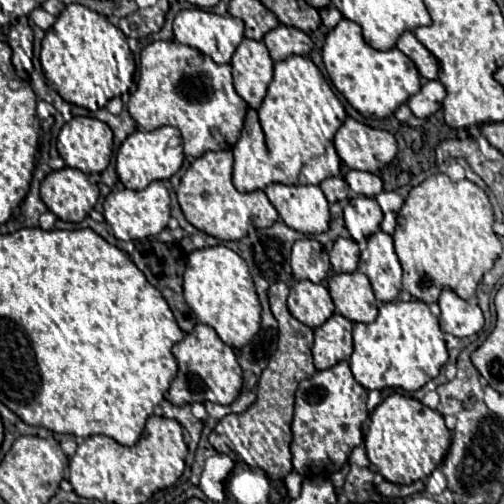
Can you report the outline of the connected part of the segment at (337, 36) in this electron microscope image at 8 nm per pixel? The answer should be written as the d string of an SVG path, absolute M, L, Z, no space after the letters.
M342 19L328 33L322 49L322 59L334 87L366 119L384 119L394 115L394 111L422 87L422 79L416 65L400 49L372 49L370 45L366 45L360 25L348 19Z

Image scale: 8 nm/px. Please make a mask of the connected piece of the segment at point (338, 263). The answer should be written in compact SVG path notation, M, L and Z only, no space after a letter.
M338 239L330 251L330 263L336 273L354 273L358 269L358 245L352 239Z

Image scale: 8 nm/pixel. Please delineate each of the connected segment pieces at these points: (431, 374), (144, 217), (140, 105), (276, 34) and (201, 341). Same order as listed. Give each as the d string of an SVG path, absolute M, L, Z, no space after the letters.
M416 299L380 305L376 321L356 323L352 335L354 353L350 355L350 367L354 379L366 389L404 389L412 393L436 379L440 369L448 363L446 341L438 317L432 315L426 303Z
M162 181L150 183L142 191L130 191L130 189L116 189L112 191L104 201L104 219L108 229L116 239L122 241L134 241L144 237L154 237L162 229L166 229L170 219L170 193L162 185Z
M154 41L142 51L140 81L130 95L128 111L144 131L166 125L176 127L182 133L184 153L198 159L206 151L222 151L236 145L248 105L234 91L230 65L216 65L210 57L176 41Z
M278 25L270 33L266 33L264 43L266 43L270 57L274 61L284 61L292 55L306 57L314 47L312 39L304 31L294 29L294 27L286 27L286 25Z
M198 323L192 333L186 333L180 343L172 347L172 353L178 361L178 375L168 389L168 401L176 407L184 407L186 403L218 403L218 405L232 405L242 389L242 369L236 361L232 347L228 347L218 333Z

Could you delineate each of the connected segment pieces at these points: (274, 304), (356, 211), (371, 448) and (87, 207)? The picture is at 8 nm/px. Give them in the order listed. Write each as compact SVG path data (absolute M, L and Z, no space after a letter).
M278 281L268 289L270 309L280 325L278 349L270 357L268 367L264 369L258 381L258 399L250 405L248 411L229 414L224 417L210 433L210 443L218 453L232 457L233 461L243 461L251 467L259 467L268 473L270 479L284 479L292 473L292 417L294 417L294 393L302 379L310 379L316 373L312 363L312 343L314 331L304 323L296 321L288 307L288 285Z
M354 197L344 207L346 229L350 231L354 241L366 241L380 229L382 211L374 197Z
M394 393L388 395L372 413L372 423L364 439L366 453L370 463L378 473L390 483L410 485L412 481L424 481L436 465L444 459L446 449L450 447L450 431L444 423L444 417L422 405L418 399Z
M64 167L46 175L40 187L40 197L46 207L62 221L80 223L94 209L98 201L98 187L88 181L88 177L78 171Z

